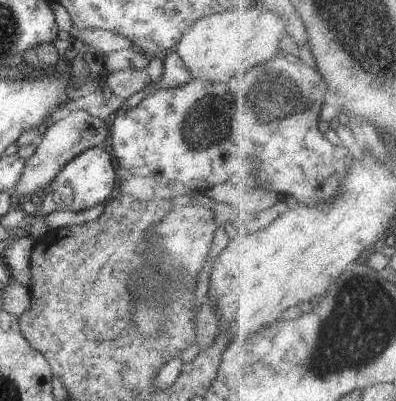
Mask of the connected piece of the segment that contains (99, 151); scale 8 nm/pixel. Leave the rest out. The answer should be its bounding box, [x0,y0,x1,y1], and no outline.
[36,147,119,217]

